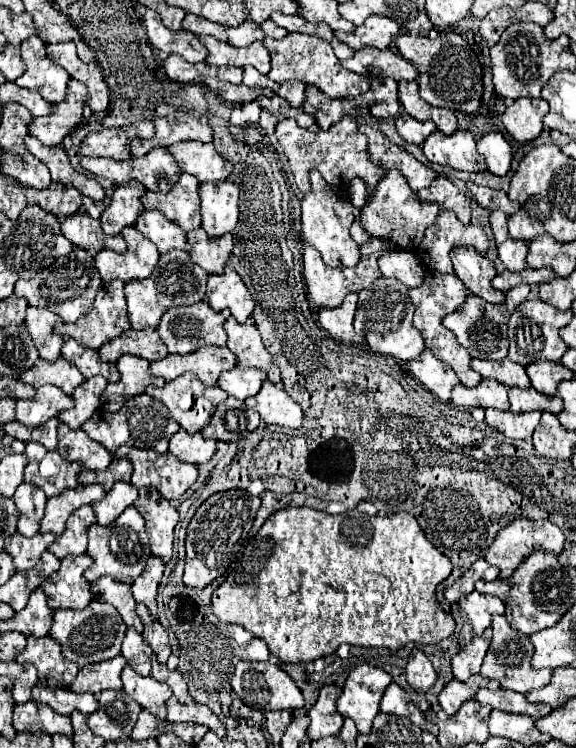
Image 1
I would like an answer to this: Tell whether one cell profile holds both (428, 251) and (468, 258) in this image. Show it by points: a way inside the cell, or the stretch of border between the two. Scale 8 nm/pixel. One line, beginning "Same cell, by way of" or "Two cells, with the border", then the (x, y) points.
Two cells, with the border (453, 272), (450, 253), (454, 249), (470, 246), (478, 251), (478, 253), (485, 255)

